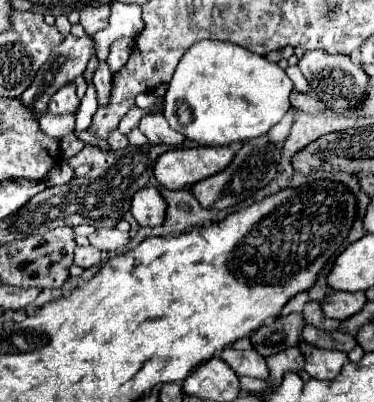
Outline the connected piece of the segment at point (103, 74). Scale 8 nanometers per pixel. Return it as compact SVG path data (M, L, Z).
M99 62L95 74L93 74L93 82L97 86L97 96L99 96L99 102L107 102L109 100L109 90L111 90L111 70L109 70L109 64L107 62Z

